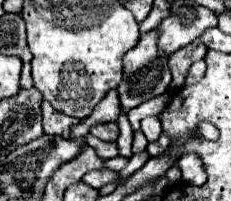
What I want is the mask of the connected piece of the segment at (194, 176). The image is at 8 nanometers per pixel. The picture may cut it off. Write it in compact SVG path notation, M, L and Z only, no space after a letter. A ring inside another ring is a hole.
M189 153L189 155L183 155L179 159L179 169L183 173L183 181L185 183L191 183L191 185L203 185L207 181L207 175L205 175L205 169L203 169L203 163L201 159L197 159L197 155Z

